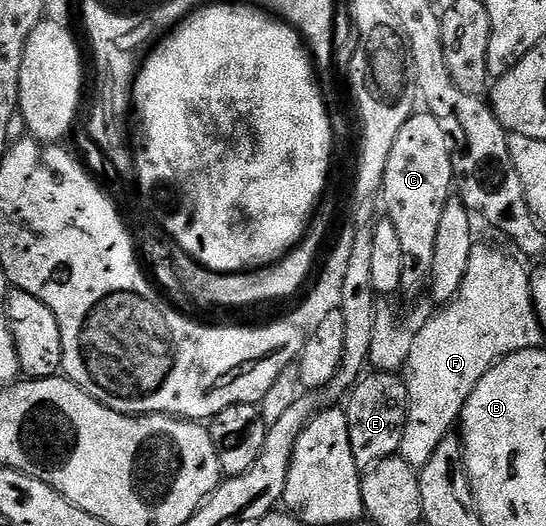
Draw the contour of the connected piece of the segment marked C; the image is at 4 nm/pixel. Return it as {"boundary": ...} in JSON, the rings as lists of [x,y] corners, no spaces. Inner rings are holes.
{"boundary":[[[427,112],[413,113],[412,118],[402,124],[402,132],[398,132],[394,148],[390,148],[390,160],[386,160],[384,173],[382,206],[388,209],[385,210],[386,216],[398,232],[409,271],[420,269],[428,272],[434,264],[434,239],[438,237],[442,208],[446,208],[454,190],[453,149],[446,127]]]}

